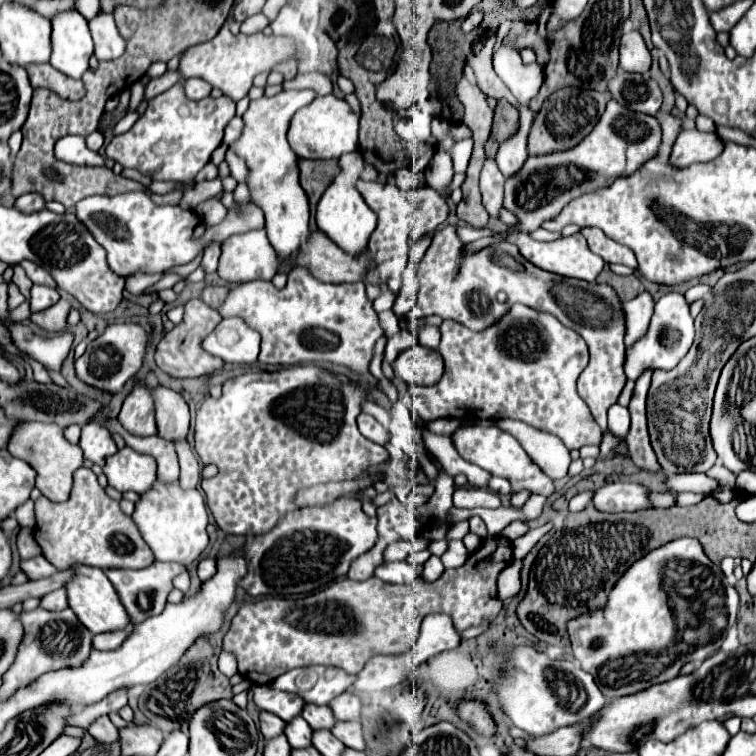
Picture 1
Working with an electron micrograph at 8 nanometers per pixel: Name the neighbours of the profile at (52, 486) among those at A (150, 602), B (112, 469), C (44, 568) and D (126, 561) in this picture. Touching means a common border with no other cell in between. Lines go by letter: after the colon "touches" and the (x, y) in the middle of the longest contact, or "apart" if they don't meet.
A: apart
B: apart
C: apart
D: touches (70, 491)

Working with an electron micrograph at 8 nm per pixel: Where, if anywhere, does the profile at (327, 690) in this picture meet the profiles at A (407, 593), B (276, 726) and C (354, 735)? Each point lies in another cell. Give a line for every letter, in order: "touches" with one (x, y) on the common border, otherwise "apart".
A: touches (314, 664)
B: apart
C: apart

